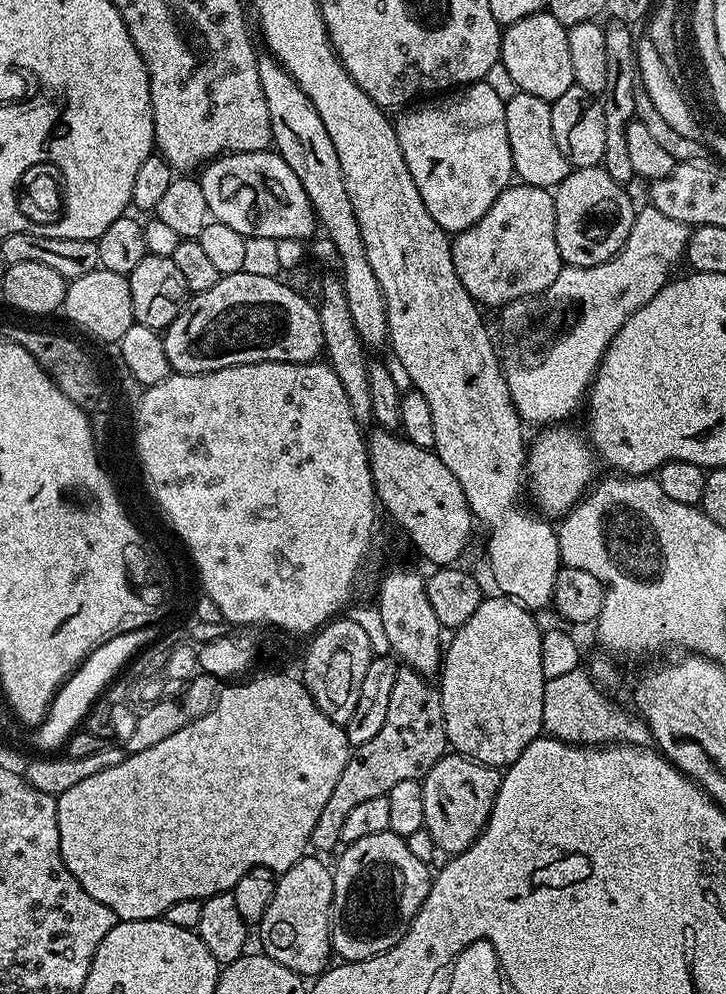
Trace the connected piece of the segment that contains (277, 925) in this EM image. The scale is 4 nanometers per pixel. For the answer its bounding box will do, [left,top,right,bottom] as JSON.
[258,854,334,978]

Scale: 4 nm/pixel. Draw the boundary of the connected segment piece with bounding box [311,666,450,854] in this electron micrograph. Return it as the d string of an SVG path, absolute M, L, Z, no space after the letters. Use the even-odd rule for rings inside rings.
M404 666L397 671L385 725L370 742L355 745L346 770L342 770L342 778L338 778L338 786L334 786L326 806L322 806L318 822L314 822L311 847L317 853L325 854L331 848L341 847L342 825L358 805L369 798L387 796L397 782L423 781L425 774L449 751L440 689L428 684L431 683L413 668Z

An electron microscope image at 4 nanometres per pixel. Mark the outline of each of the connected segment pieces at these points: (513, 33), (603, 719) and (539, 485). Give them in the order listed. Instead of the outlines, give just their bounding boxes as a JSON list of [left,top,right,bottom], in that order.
[[500,11,574,102],[543,670,650,746],[526,426,597,518]]

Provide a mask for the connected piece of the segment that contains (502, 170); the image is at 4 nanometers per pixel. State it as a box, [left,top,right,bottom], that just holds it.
[394,82,513,234]

